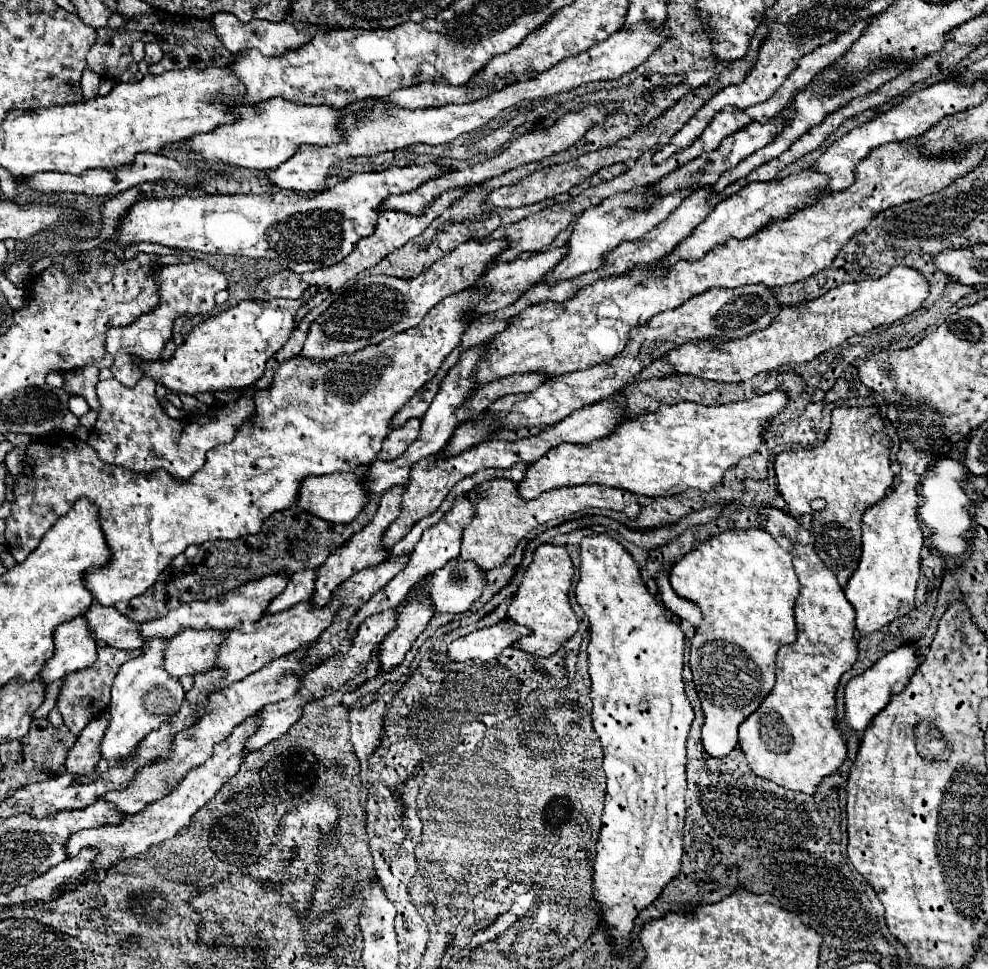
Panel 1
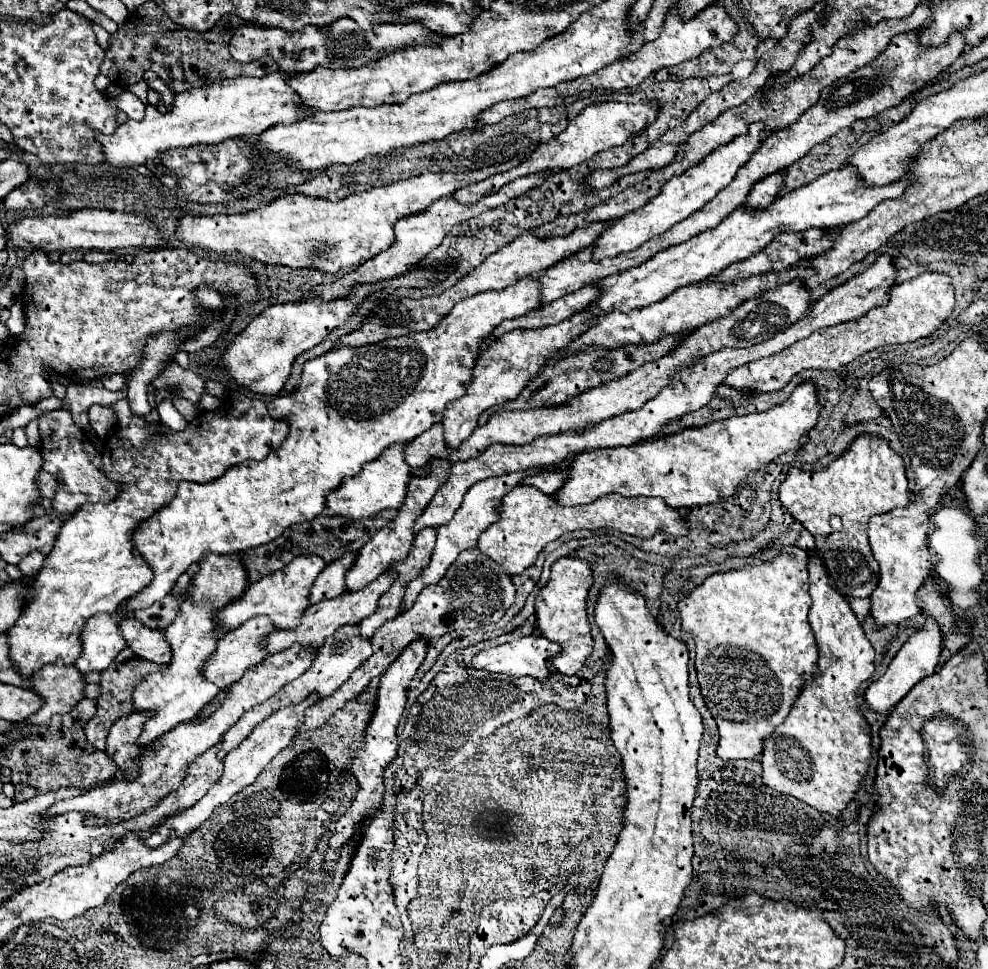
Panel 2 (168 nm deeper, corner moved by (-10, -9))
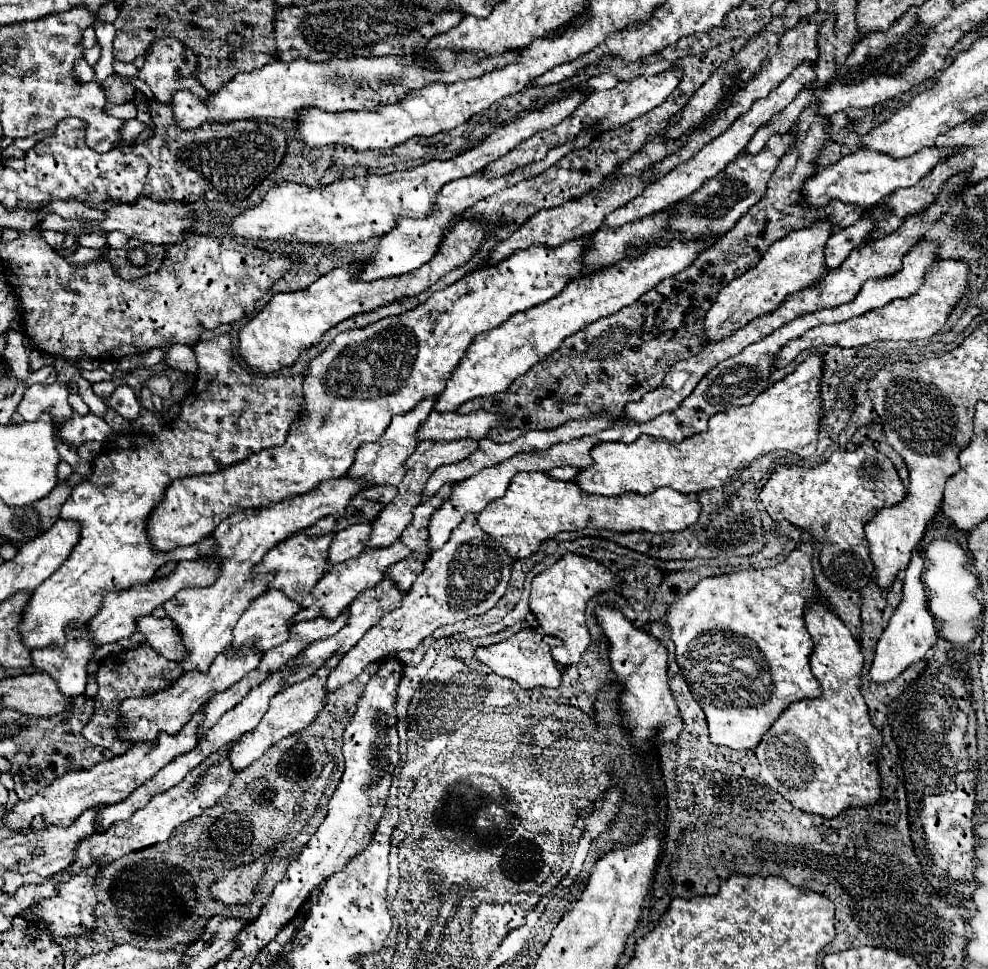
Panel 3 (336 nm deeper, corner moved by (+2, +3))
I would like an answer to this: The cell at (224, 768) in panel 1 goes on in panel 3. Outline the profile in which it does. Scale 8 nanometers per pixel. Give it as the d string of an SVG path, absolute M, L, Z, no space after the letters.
M333 655L331 659L327 659L309 679L305 681L299 681L291 687L287 687L281 695L275 695L269 703L269 709L267 713L263 715L261 723L253 729L253 731L247 731L247 735L241 735L241 739L229 749L227 753L227 759L231 761L231 767L233 771L239 771L239 769L245 769L249 767L255 759L259 759L271 745L275 745L277 741L281 741L283 737L295 733L295 731L301 731L305 729L315 717L317 717L317 711L321 711L323 707L323 701L325 701L325 681L329 677L329 671L339 663L341 655Z

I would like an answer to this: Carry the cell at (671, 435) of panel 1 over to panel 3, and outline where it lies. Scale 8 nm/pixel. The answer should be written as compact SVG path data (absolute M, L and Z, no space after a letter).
M809 355L797 367L797 371L773 383L767 391L757 395L757 399L751 405L733 407L729 411L715 413L709 419L707 431L691 435L683 439L681 443L671 443L671 441L661 441L661 439L651 439L651 437L639 437L637 441L629 445L627 443L599 443L591 449L593 465L581 469L573 481L579 487L587 487L587 491L601 493L601 495L621 495L627 491L647 495L657 487L671 487L675 491L705 491L711 487L725 485L727 479L733 477L735 469L743 469L751 461L775 449L787 449L801 457L809 457L817 447L817 431L819 431L819 421L821 421L821 399L819 399L821 365L823 361L819 355Z

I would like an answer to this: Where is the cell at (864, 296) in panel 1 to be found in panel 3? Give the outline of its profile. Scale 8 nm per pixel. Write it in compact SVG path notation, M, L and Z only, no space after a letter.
M939 261L935 267L927 269L925 281L919 287L919 291L907 299L895 299L895 303L887 303L887 307L879 307L875 311L867 311L867 315L859 315L855 319L843 321L843 323L833 323L833 325L819 325L807 331L803 337L787 343L775 353L773 367L781 369L787 367L801 351L819 347L819 345L839 345L839 347L859 347L867 345L873 341L913 341L913 339L929 339L933 333L943 329L943 323L951 311L951 307L957 303L957 299L965 293L967 289L967 273L969 265L965 261Z

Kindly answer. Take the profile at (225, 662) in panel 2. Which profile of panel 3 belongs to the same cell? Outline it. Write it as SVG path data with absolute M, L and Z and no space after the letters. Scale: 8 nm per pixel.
M271 589L271 591L265 591L263 595L259 595L257 599L251 601L251 605L247 607L247 611L241 615L241 619L237 621L235 629L233 629L233 641L231 645L225 649L225 653L229 655L239 655L243 651L243 645L249 643L249 641L255 641L253 645L253 651L259 651L259 653L265 653L269 651L271 647L277 647L281 645L287 637L289 637L289 619L299 611L301 607L291 601L287 595L283 595L281 591L277 589Z

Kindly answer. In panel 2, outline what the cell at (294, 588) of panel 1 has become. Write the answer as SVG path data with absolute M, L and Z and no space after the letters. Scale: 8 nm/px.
M347 553L337 561L329 563L323 573L317 577L311 589L311 603L319 603L323 599L333 599L345 593L345 573L353 567L357 553Z

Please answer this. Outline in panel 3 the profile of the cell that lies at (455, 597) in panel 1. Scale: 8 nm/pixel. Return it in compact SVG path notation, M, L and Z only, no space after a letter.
M467 515L463 523L451 533L451 539L443 545L443 549L433 551L425 561L423 571L403 597L401 607L383 615L383 619L371 627L365 637L355 647L351 647L349 653L343 655L339 665L331 669L325 691L333 693L337 687L359 677L367 665L377 663L391 653L415 649L437 627L487 613L505 595L509 575L511 557L507 557L505 549L477 525L473 515Z

